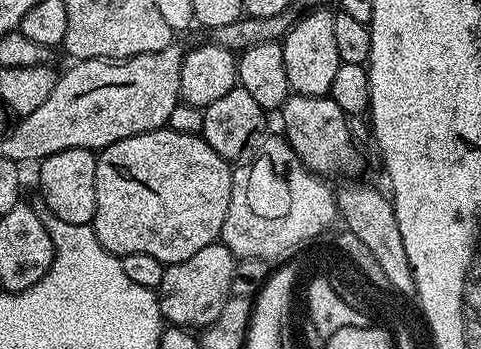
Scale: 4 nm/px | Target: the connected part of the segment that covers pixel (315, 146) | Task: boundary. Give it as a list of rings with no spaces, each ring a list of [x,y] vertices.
[[[291,93],[280,107],[280,115],[283,137],[306,170],[325,176],[347,168],[356,159],[348,116],[329,96]]]

